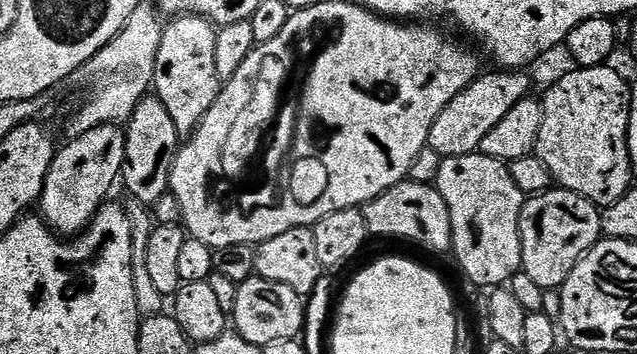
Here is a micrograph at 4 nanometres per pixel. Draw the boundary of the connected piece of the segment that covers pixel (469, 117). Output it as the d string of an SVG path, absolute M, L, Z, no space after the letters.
M499 68L494 72L496 74L480 73L460 94L453 96L453 100L449 100L449 104L445 104L445 108L441 108L441 112L433 120L433 128L429 128L427 145L442 159L463 160L466 159L466 154L474 155L481 140L485 140L487 133L505 117L505 112L509 112L513 104L532 93L531 82L523 75L526 73L506 68Z

